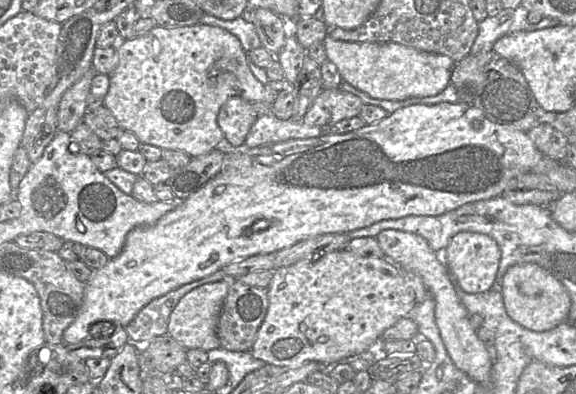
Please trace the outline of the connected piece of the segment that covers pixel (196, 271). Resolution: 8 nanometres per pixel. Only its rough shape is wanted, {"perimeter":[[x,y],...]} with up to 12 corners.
{"perimeter":[[461,101],[230,151],[92,271],[65,344],[234,261],[501,196]]}

